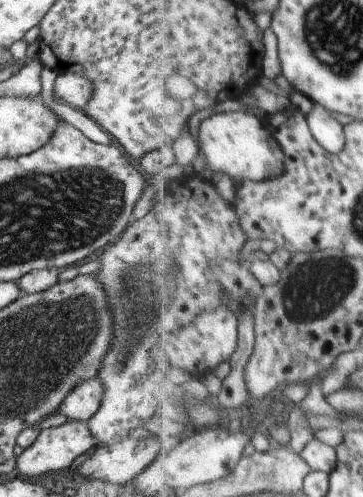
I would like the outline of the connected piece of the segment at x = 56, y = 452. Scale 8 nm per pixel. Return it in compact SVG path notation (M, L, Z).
M69 420L60 427L43 429L38 434L37 440L21 453L16 459L16 467L24 477L37 477L51 471L65 469L74 463L83 453L89 451L93 445L93 435L87 423L79 420Z

